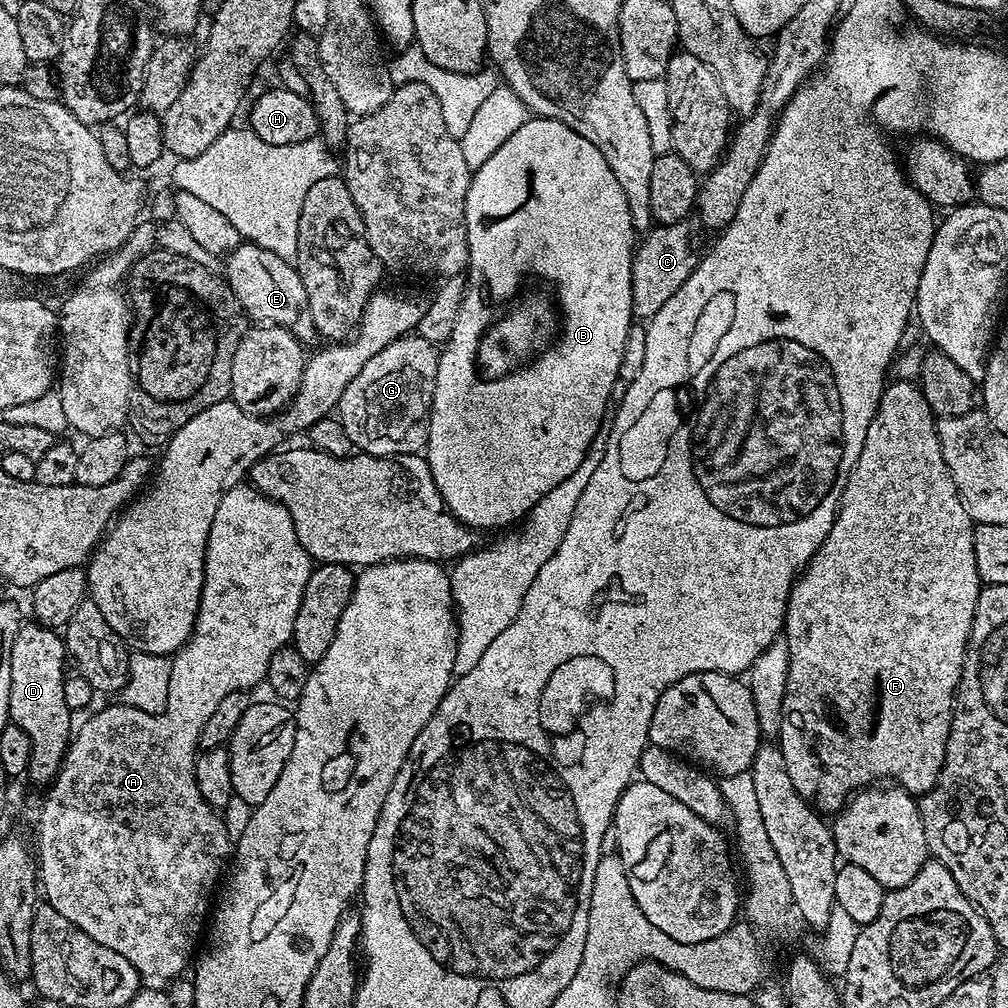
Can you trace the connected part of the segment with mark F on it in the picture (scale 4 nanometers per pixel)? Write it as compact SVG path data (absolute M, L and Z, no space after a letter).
M893 379L880 395L878 410L866 430L866 442L858 454L844 483L836 521L816 553L797 575L788 595L788 609L784 615L790 666L786 678L786 692L782 702L782 726L778 747L786 762L786 774L794 782L794 790L805 802L821 814L835 814L848 803L850 797L881 782L895 782L905 792L919 798L938 782L946 758L946 742L952 725L952 710L956 702L956 688L964 669L964 656L968 652L968 639L972 633L974 610L982 581L974 558L974 522L966 514L964 501L954 486L954 478L942 458L936 433L936 420L926 402L924 393L909 380Z

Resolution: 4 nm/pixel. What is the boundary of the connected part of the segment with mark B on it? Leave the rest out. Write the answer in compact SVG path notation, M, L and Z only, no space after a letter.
M529 118L523 126L518 130L514 130L514 134L510 134L510 138L506 138L506 142L502 142L502 146L498 146L498 150L494 150L494 154L490 154L490 158L486 158L486 162L482 162L480 168L473 171L472 181L466 190L464 226L466 228L466 238L468 239L468 260L466 263L468 276L466 275L464 291L460 297L460 309L454 322L454 330L450 334L450 338L439 349L440 361L438 362L436 385L432 391L432 411L428 413L426 459L430 474L438 488L438 494L444 499L444 504L455 520L459 520L460 523L473 530L481 530L480 528L504 528L507 524L514 523L515 520L517 522L523 521L528 513L532 511L533 506L543 496L550 494L550 490L554 490L554 486L558 486L558 482L566 482L566 478L570 478L570 474L574 474L574 470L585 467L586 460L584 460L584 455L587 454L588 447L595 442L596 435L600 432L600 419L603 418L604 411L608 408L608 395L611 394L612 387L617 387L618 384L618 370L620 369L628 331L634 326L634 317L631 310L631 264L634 251L632 235L634 235L634 229L630 218L630 208L626 206L626 194L622 194L622 186L618 186L618 178L612 172L603 154L590 141L579 136L568 124L564 124L560 120L545 120L543 118Z

